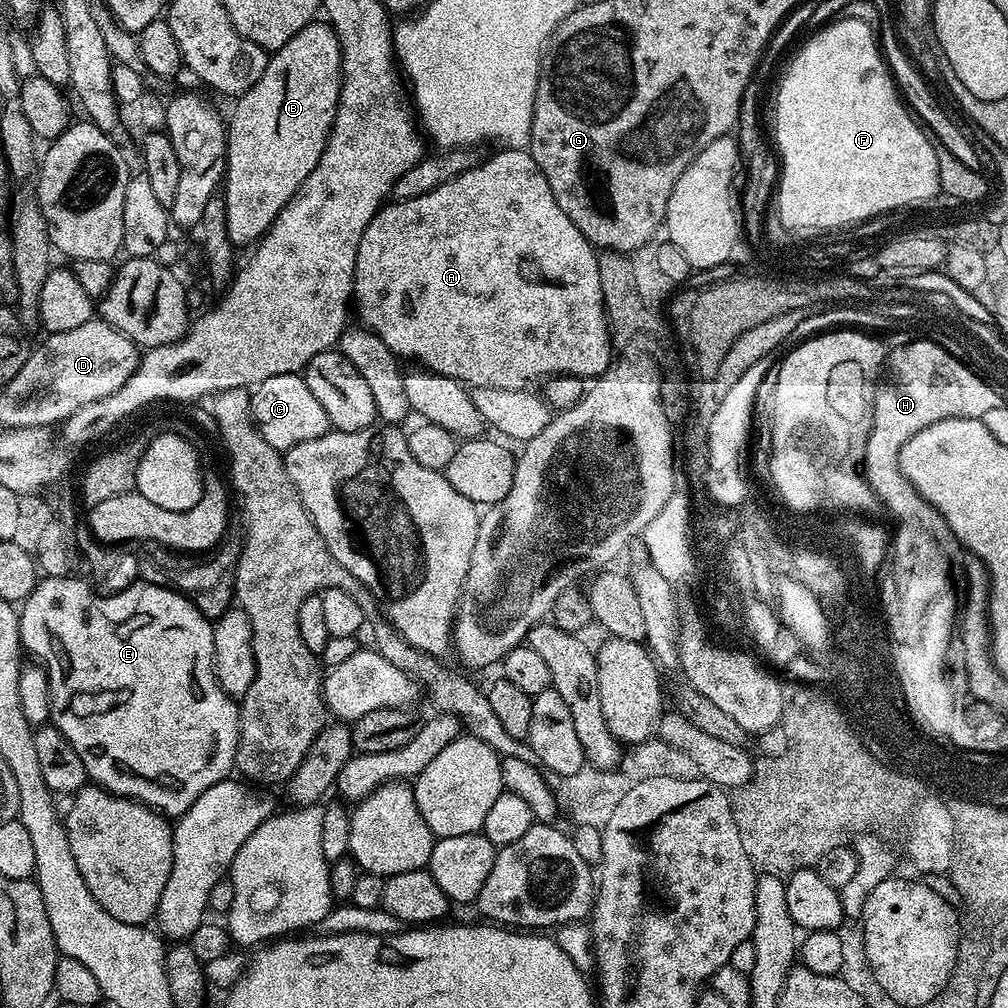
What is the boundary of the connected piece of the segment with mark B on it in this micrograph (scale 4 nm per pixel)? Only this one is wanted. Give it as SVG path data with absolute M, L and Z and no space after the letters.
M313 22L307 24L302 30L298 30L298 34L294 34L294 38L290 38L290 42L286 42L286 46L275 49L269 55L266 70L262 70L262 78L258 78L258 82L254 82L254 86L250 86L250 90L246 90L246 94L242 94L235 101L236 109L233 110L232 117L229 115L226 120L228 126L228 159L222 181L222 196L224 192L224 216L222 216L222 220L228 226L228 236L232 239L233 245L255 245L260 237L268 231L269 226L274 222L274 218L282 210L282 206L286 206L286 202L290 202L290 198L294 198L298 186L302 186L302 182L306 182L306 178L310 178L310 170L314 170L314 166L318 166L318 160L322 158L322 150L326 150L326 142L328 141L328 135L332 132L332 123L334 122L339 97L340 43L331 24Z

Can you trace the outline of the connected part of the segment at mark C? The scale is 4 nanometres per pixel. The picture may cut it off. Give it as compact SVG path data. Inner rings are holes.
M291 372L266 378L251 389L250 395L252 421L255 422L262 438L270 442L270 446L287 450L298 446L298 442L310 442L310 438L322 438L330 430L326 410L322 410L310 386L306 386L303 375Z

